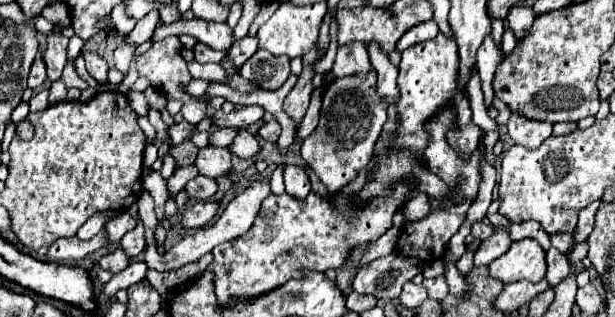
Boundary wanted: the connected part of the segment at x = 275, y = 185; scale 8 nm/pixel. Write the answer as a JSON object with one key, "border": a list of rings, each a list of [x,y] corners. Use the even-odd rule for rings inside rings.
{"border":[[[278,163],[276,171],[270,177],[270,185],[272,185],[272,193],[284,193],[284,167],[286,163]]]}

